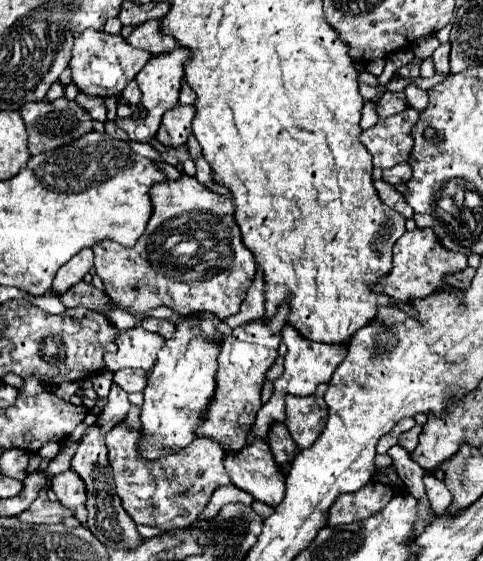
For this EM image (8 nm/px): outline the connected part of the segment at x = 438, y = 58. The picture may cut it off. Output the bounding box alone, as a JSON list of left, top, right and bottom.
[432,43,450,73]

